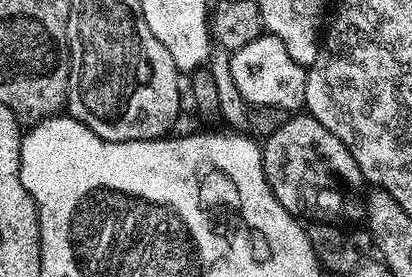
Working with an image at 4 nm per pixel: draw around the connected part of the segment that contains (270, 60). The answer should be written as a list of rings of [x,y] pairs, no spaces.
[[[266,32],[260,34],[253,44],[245,44],[245,48],[234,51],[231,58],[231,82],[235,90],[248,102],[248,107],[273,105],[292,112],[299,112],[305,106],[305,84],[307,70],[289,56],[289,51],[281,40]]]

